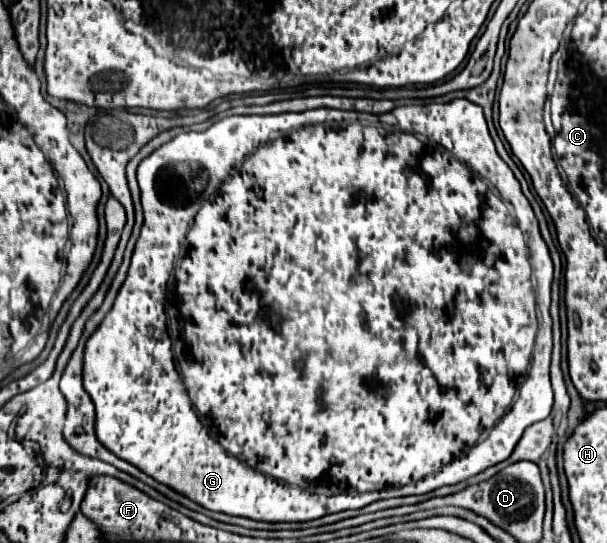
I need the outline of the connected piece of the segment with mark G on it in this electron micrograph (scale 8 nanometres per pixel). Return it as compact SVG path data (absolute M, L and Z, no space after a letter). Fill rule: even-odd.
M458 98L448 104L400 106L386 112L386 122L378 118L374 124L362 124L362 120L350 120L350 112L342 110L338 118L326 124L322 122L326 122L326 108L276 116L228 116L204 132L178 134L144 158L136 172L144 224L132 252L126 280L114 298L114 306L86 340L82 384L96 406L98 440L118 458L138 466L176 492L190 496L190 500L206 510L264 522L306 522L350 508L364 508L382 498L428 494L440 486L458 484L506 460L524 430L552 412L552 258L520 182L494 148L482 108L466 98ZM450 152L454 152L458 160L470 164L470 168L454 160ZM172 264L178 296L166 296ZM512 264L528 264L520 266L520 270L528 274L526 282L514 278L516 266ZM164 296L172 298L172 304L166 300L166 308L178 304L180 298L182 312L170 312L174 318L174 336L168 336L166 330Z

